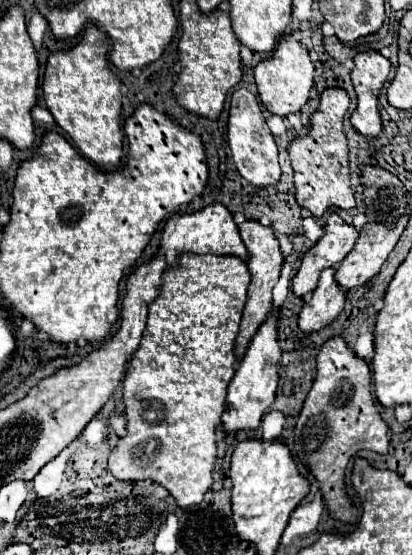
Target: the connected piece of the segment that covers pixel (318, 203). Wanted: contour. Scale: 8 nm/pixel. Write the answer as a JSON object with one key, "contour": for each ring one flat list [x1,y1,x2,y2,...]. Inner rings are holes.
{"contour":[[326,88,320,98,318,110,310,118,310,130,306,136,296,136,288,144,288,154,294,168,294,196,302,208,308,208,316,218,320,218,330,206,352,210,354,194,350,188,350,168,348,168,348,144,342,128,344,114,348,110,348,94,342,88]]}

